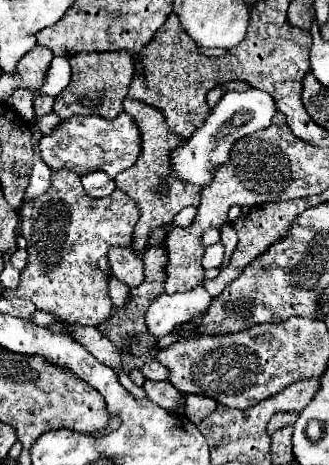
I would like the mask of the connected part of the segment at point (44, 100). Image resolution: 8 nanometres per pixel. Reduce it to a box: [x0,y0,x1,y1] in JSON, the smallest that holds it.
[33,95,53,117]

